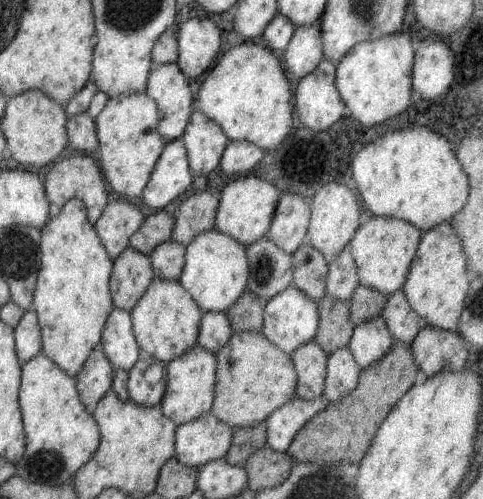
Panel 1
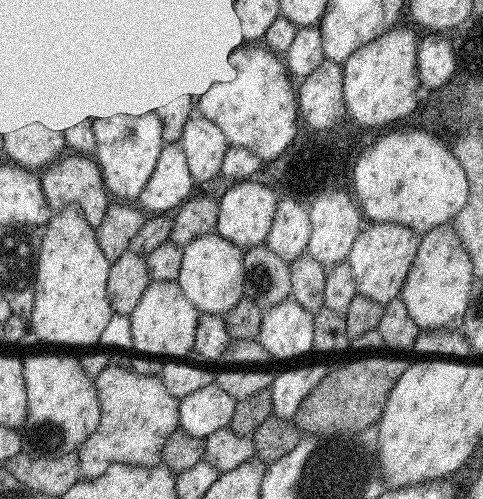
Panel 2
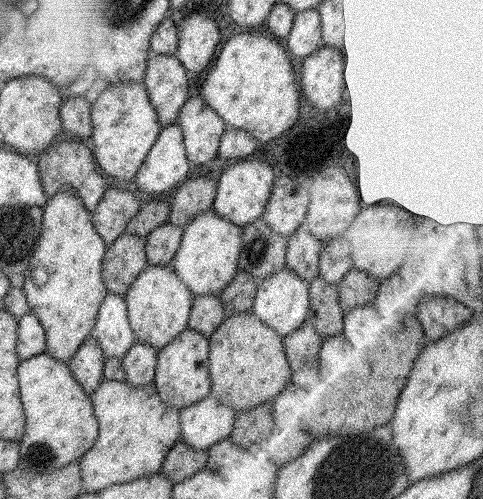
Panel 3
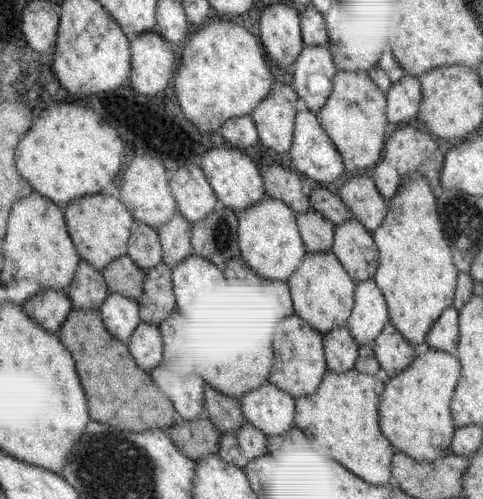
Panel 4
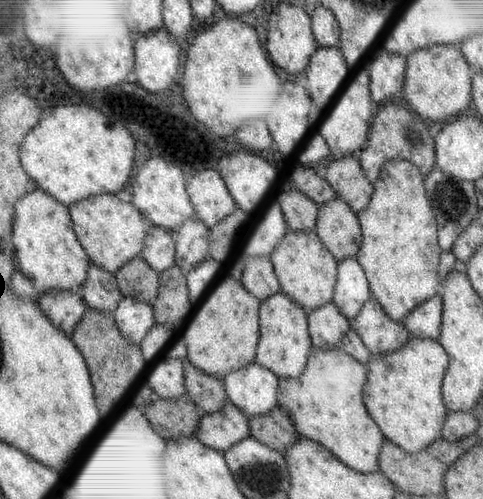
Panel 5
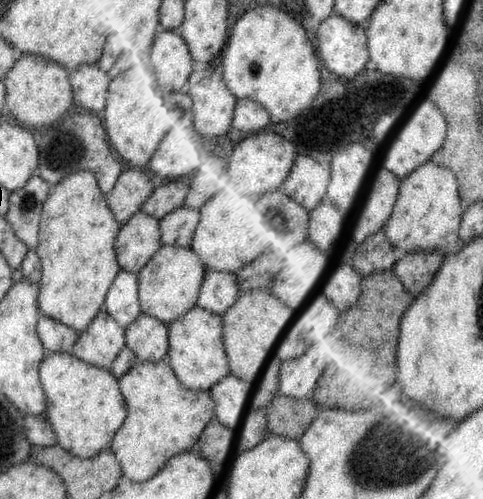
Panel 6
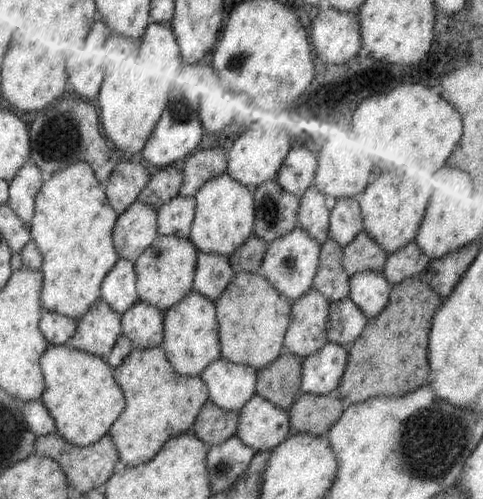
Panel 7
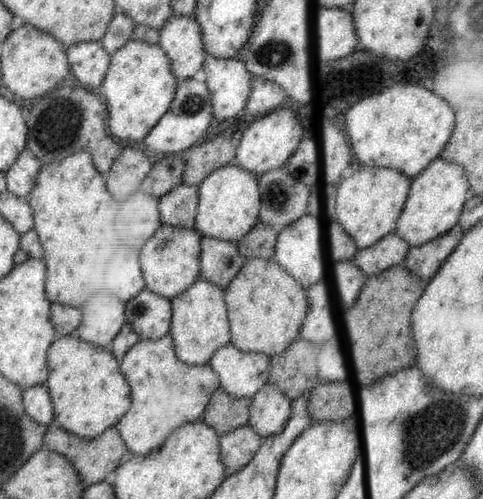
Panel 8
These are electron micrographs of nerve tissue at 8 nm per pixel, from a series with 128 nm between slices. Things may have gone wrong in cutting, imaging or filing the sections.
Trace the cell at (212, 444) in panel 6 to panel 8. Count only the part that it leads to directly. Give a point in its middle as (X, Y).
(224, 414)

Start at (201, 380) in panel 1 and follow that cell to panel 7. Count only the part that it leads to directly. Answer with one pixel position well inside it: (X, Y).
(190, 336)

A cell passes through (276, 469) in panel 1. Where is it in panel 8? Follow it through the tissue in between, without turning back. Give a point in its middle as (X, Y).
(330, 401)

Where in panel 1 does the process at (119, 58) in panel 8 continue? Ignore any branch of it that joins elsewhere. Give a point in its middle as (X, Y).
(127, 126)

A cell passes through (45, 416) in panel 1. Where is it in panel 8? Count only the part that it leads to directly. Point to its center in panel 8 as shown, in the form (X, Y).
(88, 395)

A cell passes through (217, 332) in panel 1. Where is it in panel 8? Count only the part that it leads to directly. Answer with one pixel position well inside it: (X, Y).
(220, 260)

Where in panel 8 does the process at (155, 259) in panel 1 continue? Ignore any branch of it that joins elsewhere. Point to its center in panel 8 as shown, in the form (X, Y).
(178, 208)

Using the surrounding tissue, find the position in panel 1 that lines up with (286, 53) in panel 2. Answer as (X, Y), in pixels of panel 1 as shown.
(287, 42)

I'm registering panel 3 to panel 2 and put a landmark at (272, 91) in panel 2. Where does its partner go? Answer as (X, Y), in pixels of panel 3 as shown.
(269, 83)

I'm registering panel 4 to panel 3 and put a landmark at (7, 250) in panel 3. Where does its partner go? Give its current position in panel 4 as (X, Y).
(471, 246)

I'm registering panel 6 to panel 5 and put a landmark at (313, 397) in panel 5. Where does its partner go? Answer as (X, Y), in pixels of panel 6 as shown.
(171, 417)

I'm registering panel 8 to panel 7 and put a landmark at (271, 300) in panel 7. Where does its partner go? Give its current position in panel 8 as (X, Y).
(286, 295)

